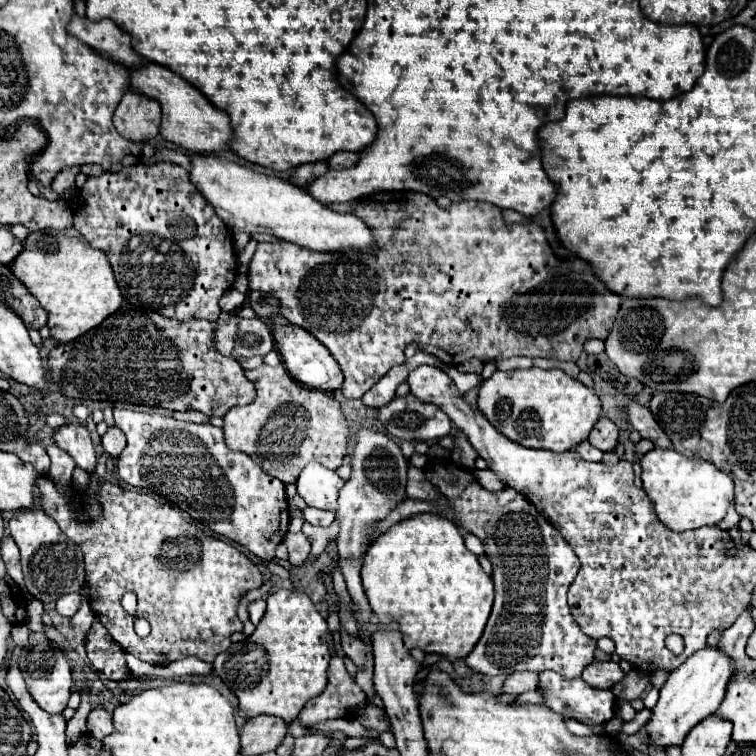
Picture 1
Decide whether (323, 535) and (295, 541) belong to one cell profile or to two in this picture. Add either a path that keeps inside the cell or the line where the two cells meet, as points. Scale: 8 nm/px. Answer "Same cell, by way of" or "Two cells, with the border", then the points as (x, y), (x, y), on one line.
Two cells, with the border (302, 531), (311, 542), (311, 551), (308, 558), (308, 562)

